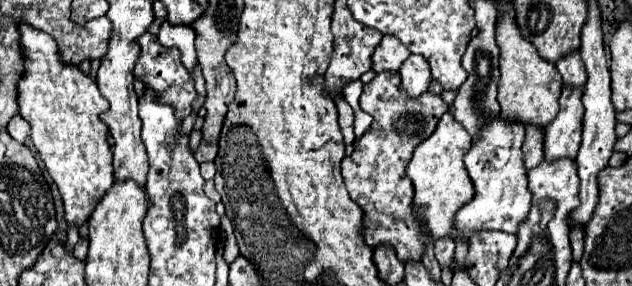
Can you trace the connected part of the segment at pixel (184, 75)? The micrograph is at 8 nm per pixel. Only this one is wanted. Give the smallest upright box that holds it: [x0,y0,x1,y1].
[135,32,197,120]

